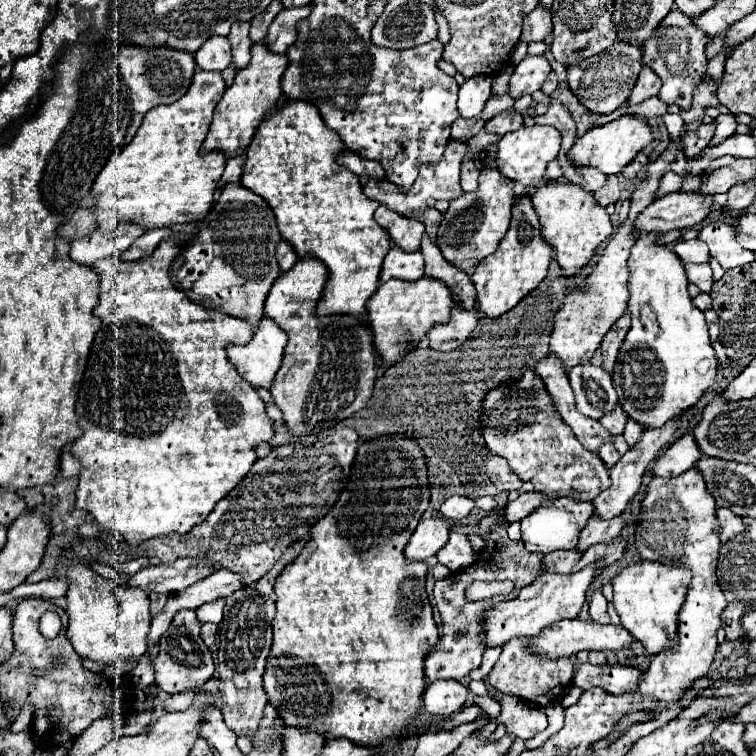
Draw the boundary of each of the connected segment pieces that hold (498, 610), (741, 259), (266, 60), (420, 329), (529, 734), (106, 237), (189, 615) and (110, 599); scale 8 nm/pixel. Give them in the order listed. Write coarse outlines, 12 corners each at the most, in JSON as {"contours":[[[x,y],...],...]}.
{"contours":[[[600,563],[544,571],[484,615],[486,645],[574,619]],[[724,221],[704,225],[698,239],[724,269],[754,261],[738,231]],[[254,43],[202,151],[248,147],[282,95],[286,53]],[[390,279],[366,303],[392,365],[456,303],[440,279]],[[494,693],[502,705],[496,723],[508,733],[532,739],[548,719],[514,695]],[[130,221],[72,241],[82,265],[126,251],[144,227]],[[196,609],[174,615],[152,661],[166,693],[200,689],[214,661]],[[68,567],[68,639],[120,665],[146,651],[150,599],[128,575]]]}

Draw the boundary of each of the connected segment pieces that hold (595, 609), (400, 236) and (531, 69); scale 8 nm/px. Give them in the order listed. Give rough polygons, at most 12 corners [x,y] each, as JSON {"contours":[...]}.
{"contours":[[[600,587],[590,597],[590,617],[598,623],[610,621],[606,597]],[[380,205],[374,219],[404,251],[420,249],[424,223]],[[526,55],[510,79],[516,99],[542,87],[552,67],[544,55]]]}

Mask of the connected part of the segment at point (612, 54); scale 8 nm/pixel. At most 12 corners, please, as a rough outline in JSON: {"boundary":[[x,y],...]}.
{"boundary":[[616,41],[568,67],[568,83],[592,113],[628,99],[642,49]]}

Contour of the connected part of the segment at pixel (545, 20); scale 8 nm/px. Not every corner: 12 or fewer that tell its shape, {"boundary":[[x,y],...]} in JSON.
{"boundary":[[546,7],[524,17],[522,39],[528,43],[552,33],[552,15]]}

